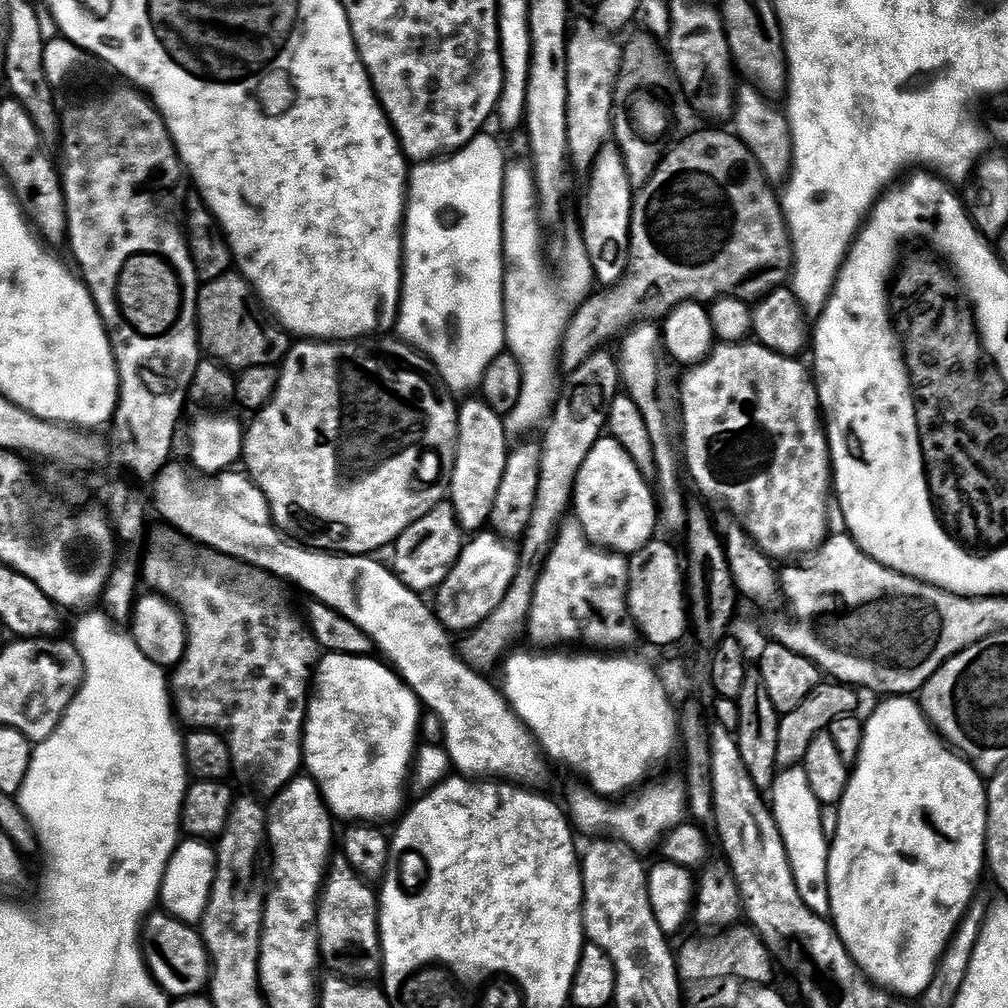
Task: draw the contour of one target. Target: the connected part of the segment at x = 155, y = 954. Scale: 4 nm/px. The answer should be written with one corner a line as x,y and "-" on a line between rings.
167,914
149,915
142,929
144,963
152,979
169,997
199,996
209,987
210,965
204,938
195,927
183,924

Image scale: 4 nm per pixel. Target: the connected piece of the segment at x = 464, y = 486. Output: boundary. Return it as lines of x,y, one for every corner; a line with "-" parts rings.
468,398
465,404
459,405
460,438
456,442
456,461
452,471
452,486
450,489
450,503
456,516
456,523
468,534
481,531
492,519
494,498
498,498
498,486
502,486
502,474
506,470
506,462
510,455
510,438
506,433
505,421
490,406
480,398

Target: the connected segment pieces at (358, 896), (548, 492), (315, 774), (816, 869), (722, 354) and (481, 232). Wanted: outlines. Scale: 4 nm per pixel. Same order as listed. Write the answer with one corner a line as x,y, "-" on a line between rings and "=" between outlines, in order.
342,854
331,861
326,880
316,909
316,932
320,936
323,967
329,968
333,977
347,982
379,981
384,952
380,949
380,905
377,893
368,889
371,887
348,865
348,859
=
604,350
592,353
590,358
586,358
586,362
582,362
582,366
578,366
578,370
567,373
556,407
552,409
551,417
543,429
545,432
540,444
540,473
534,508
518,544
516,573
494,614
490,614
490,618
467,633
461,639
464,641
458,644
459,659
476,673
488,674
500,659
503,661
513,651
511,648
515,646
516,639
525,635
540,575
544,572
552,546
565,523
564,515
567,512
569,515
570,505
574,500
578,470
582,470
586,454
590,454
590,450
594,450
596,443
605,435
608,408
622,388
620,365
606,353
=
330,652
321,655
314,673
314,691
304,721
303,767
320,787
324,805
337,821
380,822
376,820
399,817
405,807
404,787
409,787
418,751
422,705
416,699
415,692
383,659
372,659
371,655
351,656
=
803,766
783,769
773,779
770,787
770,807
772,817
776,820
778,830
782,834
782,842
786,846
788,861
794,874
794,886
798,886
798,894
802,894
802,902
814,910
814,914
831,917
830,890
828,889
828,849
829,833
824,833
824,816
822,805
814,798
814,790
810,790
810,778
806,778
=
759,342
743,344
720,344
713,347
712,355
703,363
695,365
692,372
680,384
680,408
684,411
684,444
682,440
682,456
686,461
686,472
694,483
700,487
704,496
725,504
736,515
741,529
750,537
753,544
769,558
776,556
800,556
803,552
815,553
816,549
828,539
828,496
834,492
834,477
832,475
832,454
828,450
828,433
822,423
820,395
816,392
816,382
811,371
800,365
799,359
790,356
780,356
771,352
=
481,134
475,136
468,147
460,149
459,152
453,152
443,158
437,158
431,162
420,162
411,169
408,178
408,195
406,197
406,211
404,213
404,227
402,229
402,239
404,241
404,267
402,269
402,291
400,294
400,314
398,317
398,333
405,341
405,345
411,346
420,353
421,356
427,356
432,362
433,368
436,370
436,375
440,377
441,381
447,386
448,391
453,394
459,392
468,392
464,394
472,394
477,391
482,382
482,374
486,374
486,366
490,362
494,362
494,358
498,358
501,352
505,351
506,341
504,338
504,170
506,167
506,159
504,160
504,152
500,149
500,144
492,136

